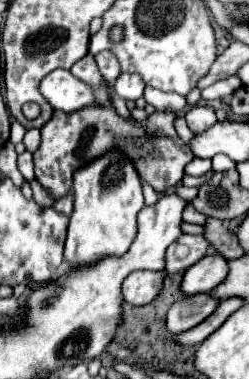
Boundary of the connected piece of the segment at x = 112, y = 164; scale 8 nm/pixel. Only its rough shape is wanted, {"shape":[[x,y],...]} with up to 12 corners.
{"shape":[[123,154],[73,176],[69,268],[123,256],[145,206]]}

